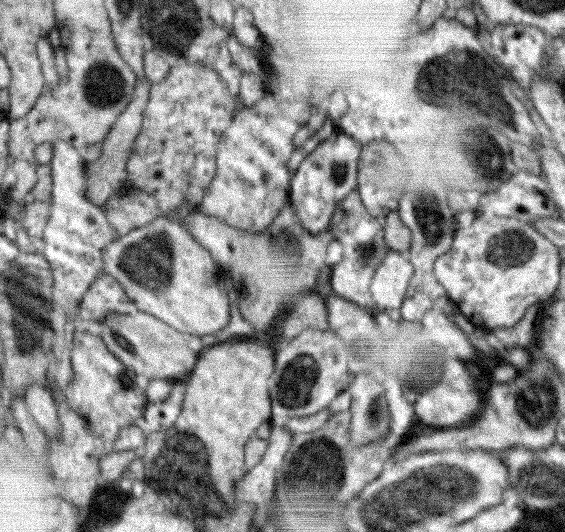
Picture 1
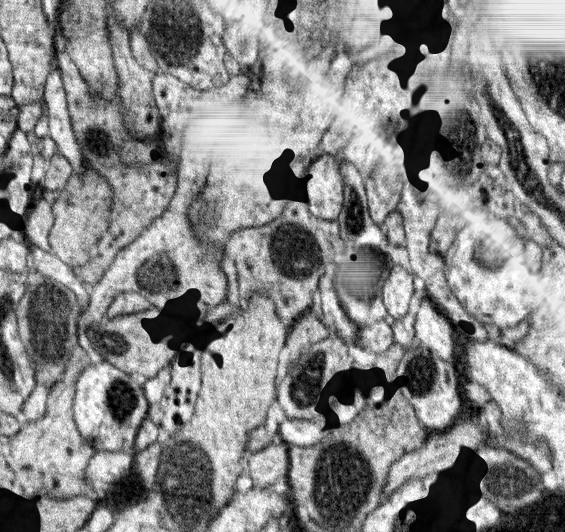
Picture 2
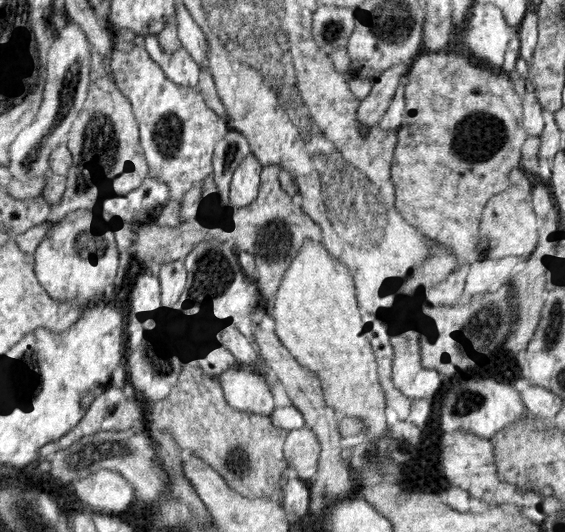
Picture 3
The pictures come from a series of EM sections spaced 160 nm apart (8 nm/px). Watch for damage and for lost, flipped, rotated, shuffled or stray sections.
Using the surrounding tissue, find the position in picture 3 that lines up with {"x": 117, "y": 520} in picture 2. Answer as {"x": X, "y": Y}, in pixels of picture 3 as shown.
{"x": 450, "y": 511}

